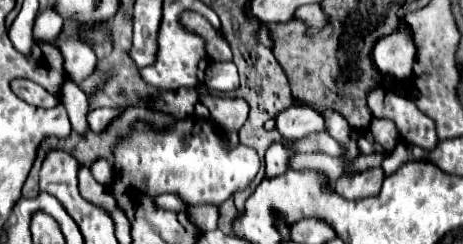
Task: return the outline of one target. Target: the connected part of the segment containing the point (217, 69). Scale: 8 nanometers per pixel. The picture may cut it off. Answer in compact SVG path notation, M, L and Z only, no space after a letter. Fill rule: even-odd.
M211 62L207 68L205 84L209 90L229 92L239 86L237 66L233 62Z

